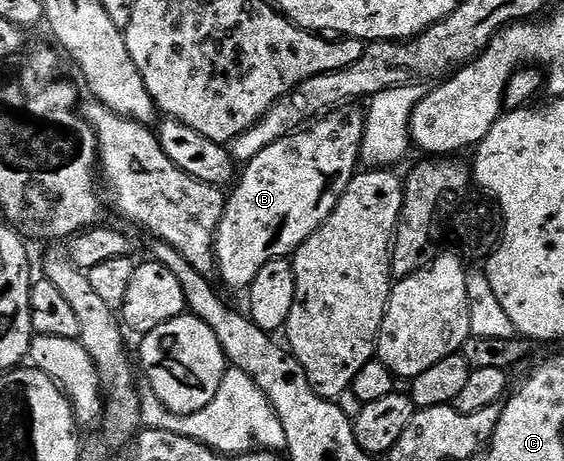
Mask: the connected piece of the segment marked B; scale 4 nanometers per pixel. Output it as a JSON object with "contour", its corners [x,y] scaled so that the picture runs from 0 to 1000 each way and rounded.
{"contour":[[[615,226],[587,236],[527,291],[512,291],[489,304],[489,312],[475,312],[475,321],[468,321],[461,338],[434,354],[431,369],[436,371],[431,377],[427,371],[418,401],[406,414],[397,469],[379,514],[379,553],[387,566],[385,601],[394,603],[404,627],[434,631],[447,607],[454,607],[454,590],[461,590],[461,581],[475,573],[475,564],[514,560],[528,534],[539,529],[539,521],[546,521],[546,512],[553,512],[553,503],[560,503],[560,495],[567,495],[574,477],[582,477],[638,360],[649,252],[635,234],[633,228]]]}

